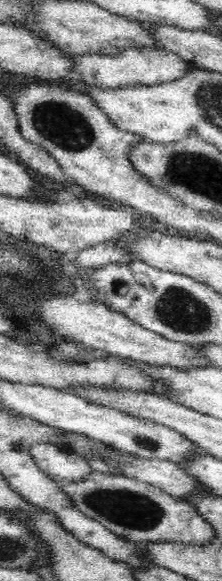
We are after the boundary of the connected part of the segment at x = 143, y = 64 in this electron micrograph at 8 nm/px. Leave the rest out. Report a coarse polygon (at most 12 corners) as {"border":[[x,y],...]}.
{"border":[[171,51],[79,56],[89,87],[162,84],[191,65]]}

